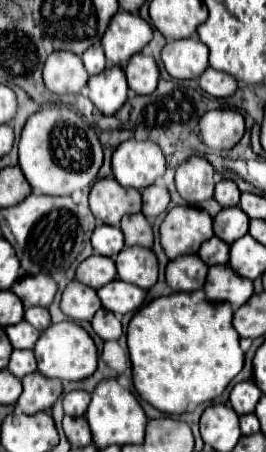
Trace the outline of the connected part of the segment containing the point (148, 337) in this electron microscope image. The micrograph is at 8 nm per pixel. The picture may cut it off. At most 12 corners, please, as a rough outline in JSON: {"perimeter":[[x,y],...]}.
{"perimeter":[[158,297],[128,323],[138,395],[168,415],[242,371],[232,307]]}

